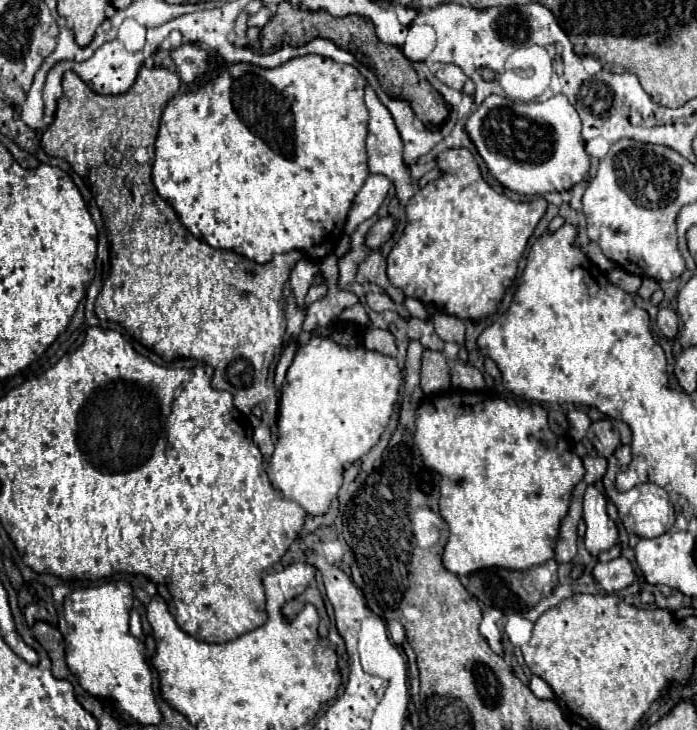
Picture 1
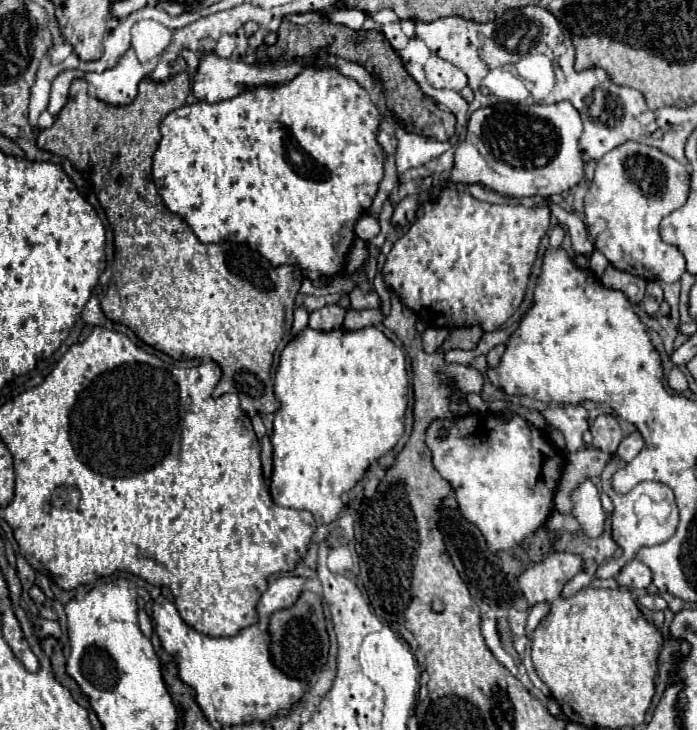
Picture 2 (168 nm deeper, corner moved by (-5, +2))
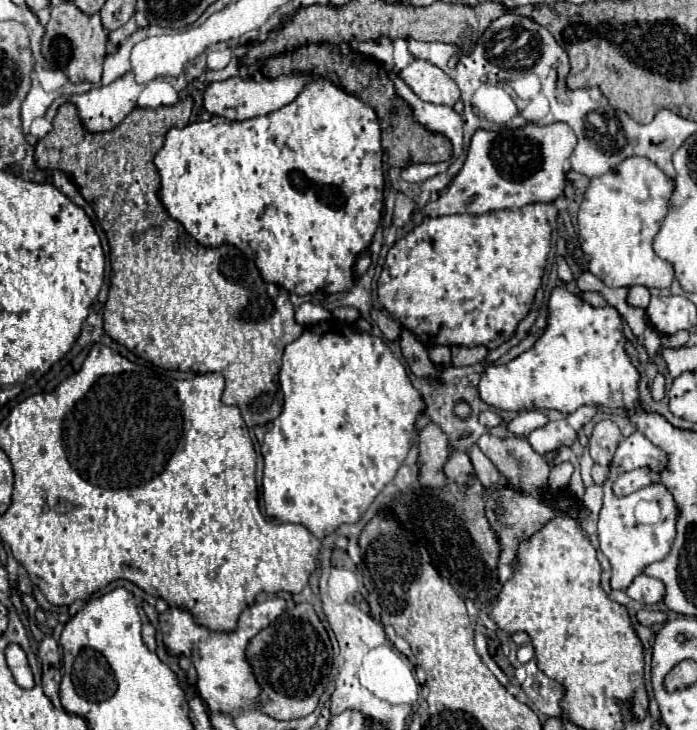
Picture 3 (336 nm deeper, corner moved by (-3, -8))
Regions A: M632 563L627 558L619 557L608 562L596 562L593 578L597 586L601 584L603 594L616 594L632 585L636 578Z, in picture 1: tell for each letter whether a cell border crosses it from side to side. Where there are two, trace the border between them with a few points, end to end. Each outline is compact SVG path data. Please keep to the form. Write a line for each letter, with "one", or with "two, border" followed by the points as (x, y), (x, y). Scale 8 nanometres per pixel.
A: one

